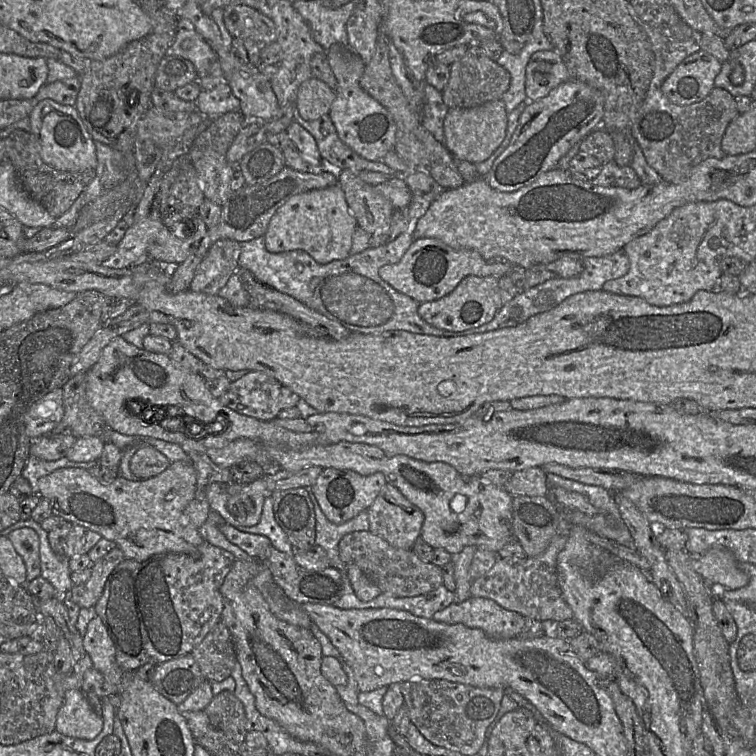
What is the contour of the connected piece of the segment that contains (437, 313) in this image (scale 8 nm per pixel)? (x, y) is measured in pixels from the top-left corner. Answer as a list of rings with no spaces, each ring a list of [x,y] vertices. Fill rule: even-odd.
[[[467,276],[444,297],[419,303],[418,314],[430,325],[447,331],[464,331],[489,323],[501,308],[498,278]]]

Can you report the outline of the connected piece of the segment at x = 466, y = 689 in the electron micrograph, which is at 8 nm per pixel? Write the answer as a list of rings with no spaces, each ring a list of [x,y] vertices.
[[[414,679],[400,683],[411,723],[432,744],[464,755],[475,755],[482,747],[486,730],[494,721],[504,688],[479,688],[441,679]]]

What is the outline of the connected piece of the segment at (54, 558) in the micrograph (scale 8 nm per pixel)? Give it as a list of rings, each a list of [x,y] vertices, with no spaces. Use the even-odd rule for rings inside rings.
[[[29,518],[20,520],[3,531],[2,535],[8,535],[10,532],[22,528],[29,527],[35,530],[40,541],[40,576],[50,582],[56,590],[57,595],[69,595],[74,583],[71,580],[72,571],[69,568],[66,556],[57,555],[51,548],[48,540],[48,532],[41,525]]]

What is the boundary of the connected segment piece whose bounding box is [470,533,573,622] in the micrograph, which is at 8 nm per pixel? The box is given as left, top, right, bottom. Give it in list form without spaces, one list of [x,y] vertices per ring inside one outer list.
[[[558,533],[538,556],[526,557],[521,561],[498,558],[487,573],[472,582],[471,596],[491,599],[504,609],[518,612],[531,621],[561,622],[573,618],[573,611],[564,600],[557,579],[557,556],[566,541],[567,533]]]

